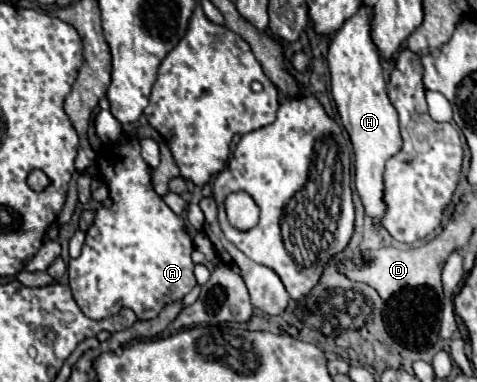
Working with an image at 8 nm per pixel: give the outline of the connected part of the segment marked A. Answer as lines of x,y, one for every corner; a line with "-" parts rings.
138,140
102,154
98,172
104,176
114,204
96,210
82,254
68,264
74,300
94,320
108,318
122,306
132,308
140,320
156,318
166,304
182,300
196,286
190,258
194,244
184,230
186,222
152,190
150,168
140,156

